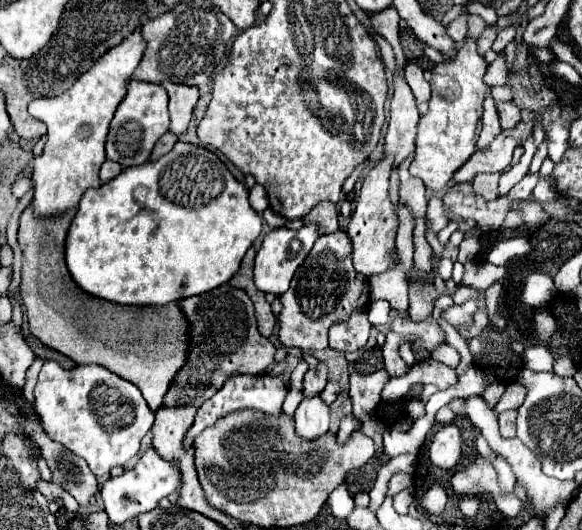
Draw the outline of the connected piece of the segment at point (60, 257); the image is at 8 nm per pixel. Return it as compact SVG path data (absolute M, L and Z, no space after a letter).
M28 206L20 216L18 228L18 244L22 250L22 280L20 280L20 304L28 316L28 326L42 344L62 352L72 358L76 364L98 364L116 372L120 378L136 384L152 408L160 408L164 392L172 382L172 376L180 364L184 364L184 356L188 352L188 324L176 302L166 306L118 306L114 302L106 302L102 298L86 294L70 276L66 268L66 234L72 224L72 212L68 216L60 216L60 220L36 220L32 216L32 206Z

